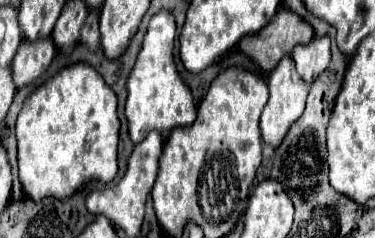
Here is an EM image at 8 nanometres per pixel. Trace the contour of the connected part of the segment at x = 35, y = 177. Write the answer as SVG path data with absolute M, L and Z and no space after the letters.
M75 63L55 73L47 83L33 91L23 103L17 119L17 147L19 147L19 179L23 191L33 201L43 197L69 199L85 181L101 179L111 181L117 173L117 97L105 85L101 75L89 63Z

